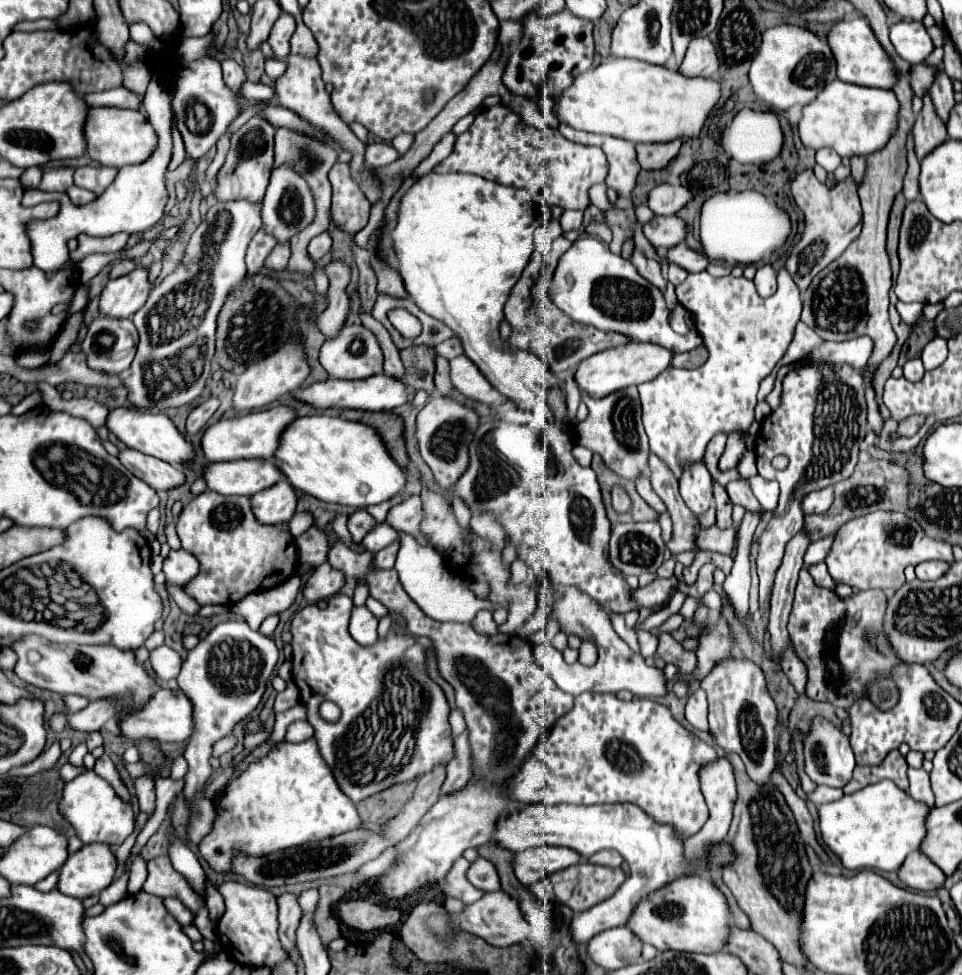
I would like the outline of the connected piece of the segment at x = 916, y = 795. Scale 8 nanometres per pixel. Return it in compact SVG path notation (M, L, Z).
M910 768L908 770L908 778L910 778L910 796L918 802L924 802L926 806L934 806L934 792L930 788L930 778L928 774L920 768L920 770L914 770Z

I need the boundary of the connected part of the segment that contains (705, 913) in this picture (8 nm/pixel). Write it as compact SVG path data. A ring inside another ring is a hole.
M686 876L650 892L634 908L626 928L630 928L644 944L652 944L658 950L712 954L724 950L724 938L728 936L728 928L732 924L734 922L726 906L726 898L712 884L712 880L704 876Z

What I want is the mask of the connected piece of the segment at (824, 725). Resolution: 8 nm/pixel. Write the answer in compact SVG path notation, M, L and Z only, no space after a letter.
M822 716L812 718L812 726L804 736L804 764L806 764L806 774L812 778L812 782L826 784L832 788L842 788L852 778L852 770L856 766L850 740L842 732L842 728L830 722L828 718Z

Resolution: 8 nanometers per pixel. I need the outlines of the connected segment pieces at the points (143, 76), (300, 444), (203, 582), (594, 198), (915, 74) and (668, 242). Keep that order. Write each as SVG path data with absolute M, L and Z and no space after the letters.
M128 62L128 65L123 67L122 86L134 94L144 94L150 78L152 78L152 72L142 62Z
M298 416L292 420L280 436L272 462L294 488L324 502L356 508L396 496L406 482L406 472L384 450L380 436L370 426L340 416Z
M206 490L184 506L176 530L182 548L200 562L200 574L184 588L200 606L232 606L246 594L282 584L300 566L296 542L288 524L260 524L248 496L222 496Z
M594 184L594 186L590 186L588 196L590 196L590 202L592 202L594 206L598 206L600 210L612 208L610 202L608 202L608 198L606 198L606 186L604 186L604 184Z
M924 64L910 66L910 72L908 72L910 74L910 86L918 98L922 98L930 90L934 72L936 72L936 68L932 68L932 66L924 66Z
M654 216L642 226L642 232L654 248L672 248L684 240L686 224L676 216Z

